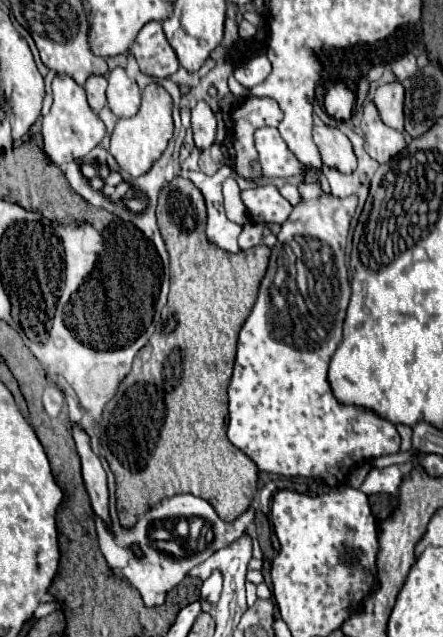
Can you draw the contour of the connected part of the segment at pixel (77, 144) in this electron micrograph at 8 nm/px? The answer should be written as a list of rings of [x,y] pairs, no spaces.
[[[56,75],[52,81],[52,95],[54,95],[52,109],[42,121],[44,153],[54,165],[62,167],[74,159],[86,157],[104,139],[106,127],[100,121],[100,117],[88,107],[86,91],[74,79],[66,75]]]

